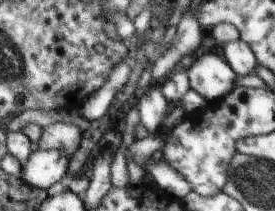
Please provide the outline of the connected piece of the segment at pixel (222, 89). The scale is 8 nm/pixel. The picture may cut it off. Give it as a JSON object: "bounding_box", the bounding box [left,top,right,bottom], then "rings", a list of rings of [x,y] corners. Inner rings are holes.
{"bounding_box":[185,54,237,102],"rings":[[[217,54],[199,56],[185,74],[189,87],[207,102],[218,101],[236,86],[237,74]]]}

